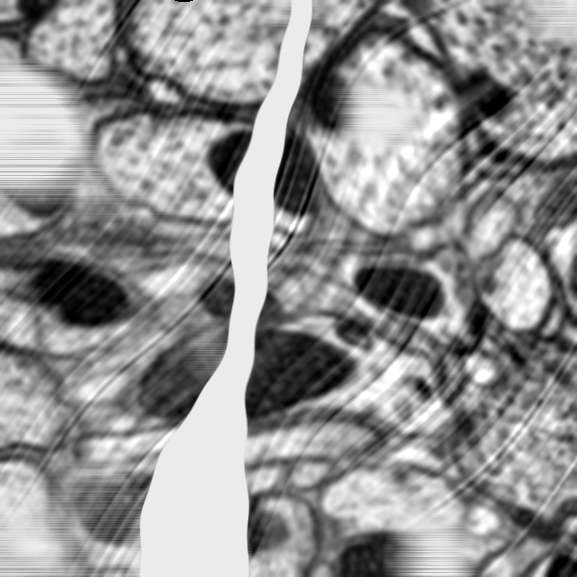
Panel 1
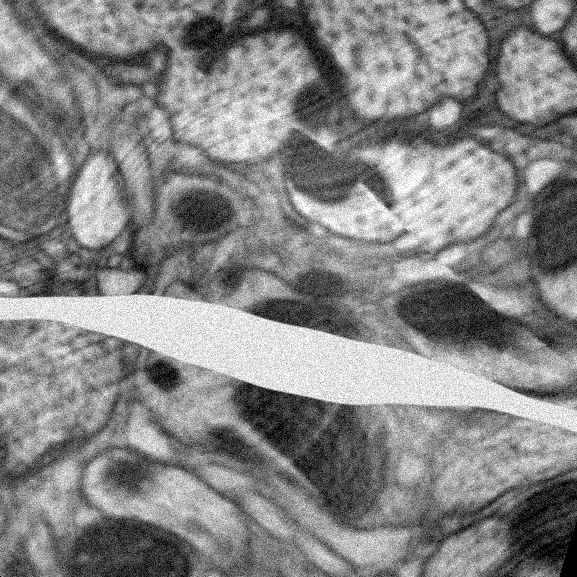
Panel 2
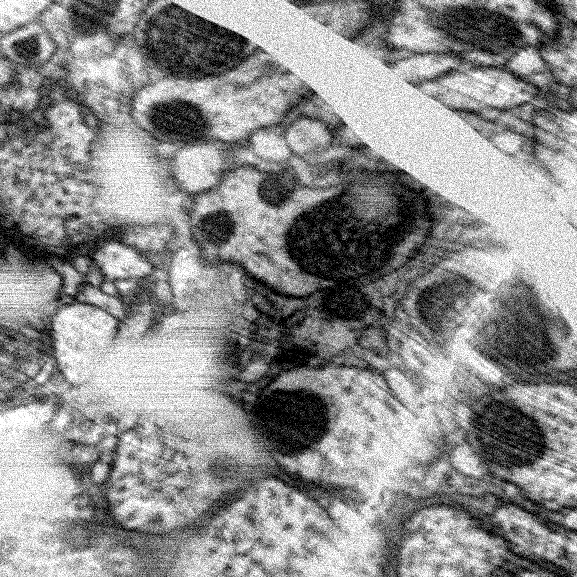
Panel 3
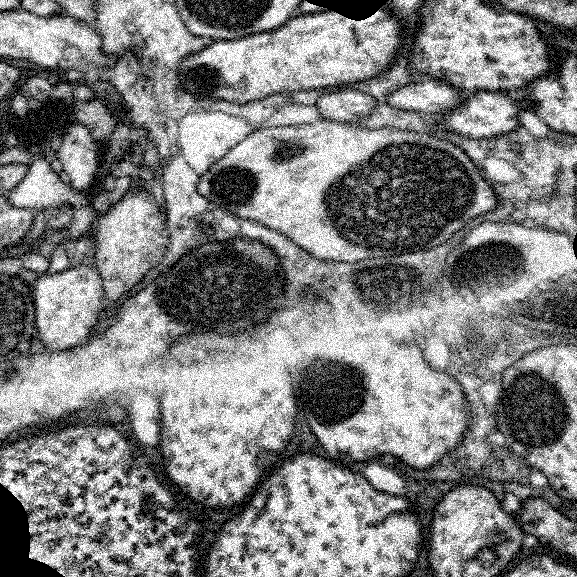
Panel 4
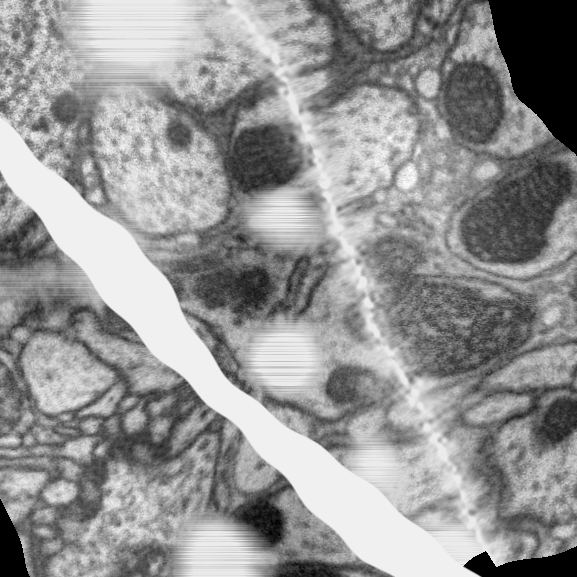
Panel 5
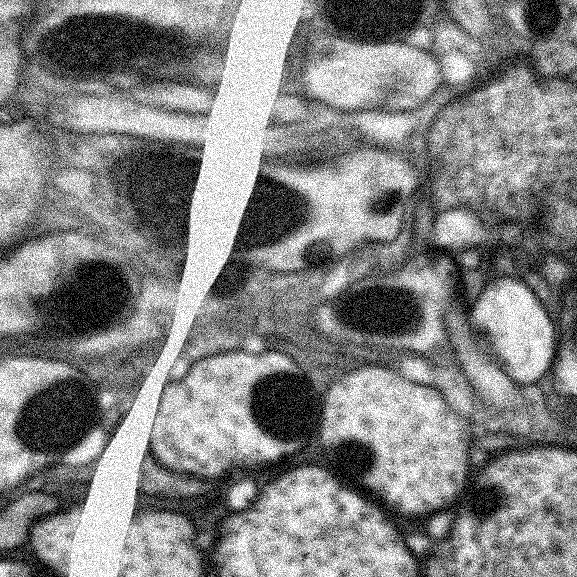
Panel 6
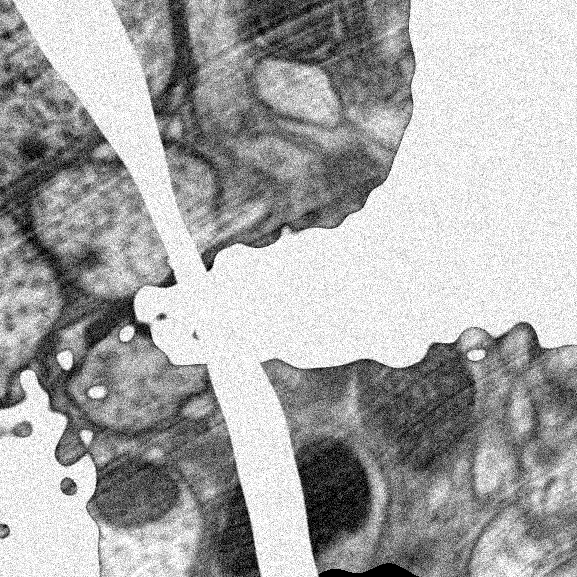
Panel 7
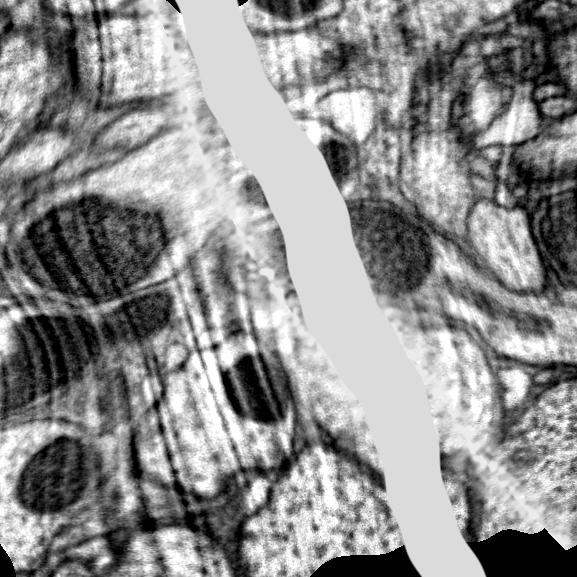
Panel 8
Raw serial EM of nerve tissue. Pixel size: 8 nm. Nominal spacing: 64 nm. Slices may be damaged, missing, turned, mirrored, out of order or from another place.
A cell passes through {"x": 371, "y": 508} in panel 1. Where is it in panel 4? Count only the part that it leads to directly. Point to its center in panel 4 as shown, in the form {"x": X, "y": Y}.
{"x": 355, "y": 43}

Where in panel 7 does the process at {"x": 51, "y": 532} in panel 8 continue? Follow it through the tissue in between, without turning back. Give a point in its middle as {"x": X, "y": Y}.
{"x": 125, "y": 536}

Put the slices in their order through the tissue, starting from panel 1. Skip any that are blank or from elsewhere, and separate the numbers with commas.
1, 6, 2, 3, 5, 7, 4, 8

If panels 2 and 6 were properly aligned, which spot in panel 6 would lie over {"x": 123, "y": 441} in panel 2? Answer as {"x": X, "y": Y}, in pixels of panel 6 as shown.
{"x": 406, "y": 116}

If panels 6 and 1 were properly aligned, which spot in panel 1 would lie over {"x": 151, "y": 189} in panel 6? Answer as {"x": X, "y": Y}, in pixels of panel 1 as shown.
{"x": 170, "y": 383}

